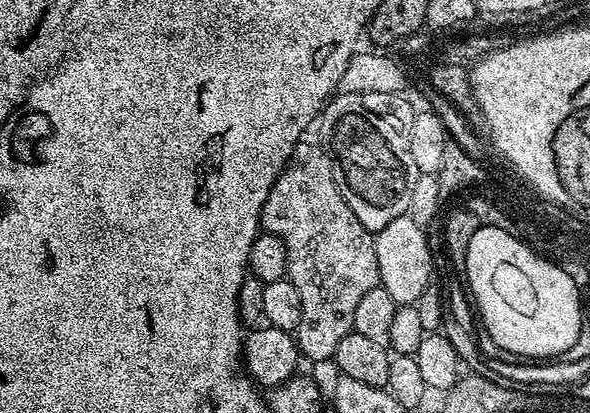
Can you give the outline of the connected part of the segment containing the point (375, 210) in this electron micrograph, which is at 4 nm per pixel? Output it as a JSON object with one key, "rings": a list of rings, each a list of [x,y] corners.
{"rings":[[[342,91],[335,94],[327,102],[320,115],[322,136],[320,142],[330,154],[334,166],[334,180],[342,194],[342,199],[348,201],[348,209],[360,217],[360,225],[364,225],[372,233],[384,229],[388,221],[396,221],[396,217],[406,214],[408,200],[412,197],[412,189],[418,180],[416,160],[412,157],[412,149],[408,146],[410,122],[415,108],[402,93],[348,93]]]}

